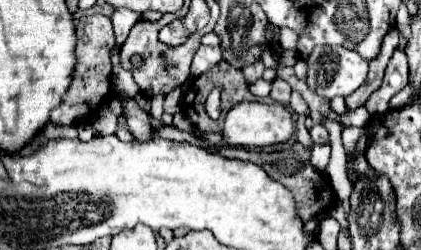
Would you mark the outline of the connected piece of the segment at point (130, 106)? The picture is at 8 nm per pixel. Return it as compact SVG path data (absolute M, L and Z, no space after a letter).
M126 100L122 102L122 116L126 118L126 124L130 128L130 132L134 134L136 140L150 140L150 132L152 132L152 126L150 126L150 116L134 102L134 100Z

